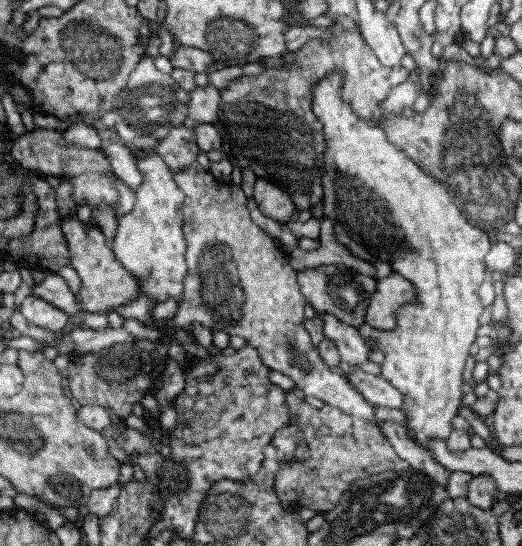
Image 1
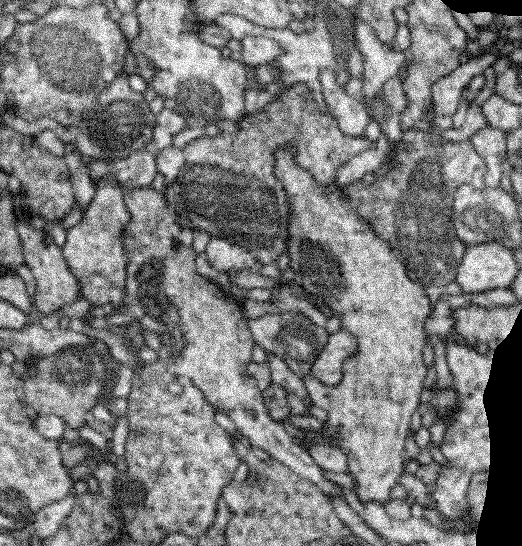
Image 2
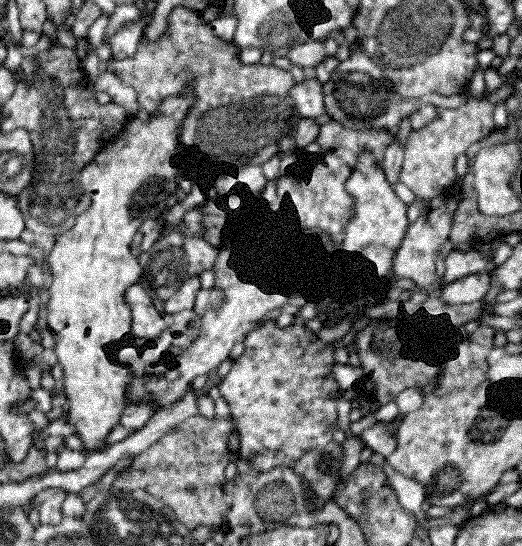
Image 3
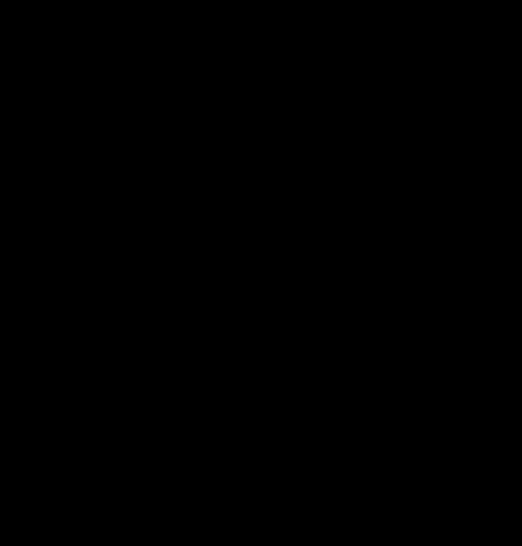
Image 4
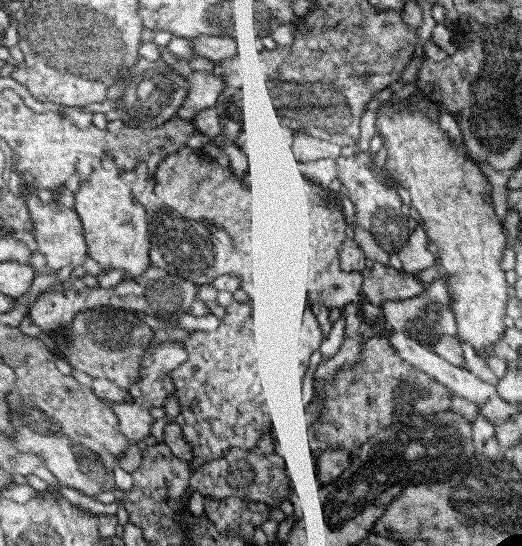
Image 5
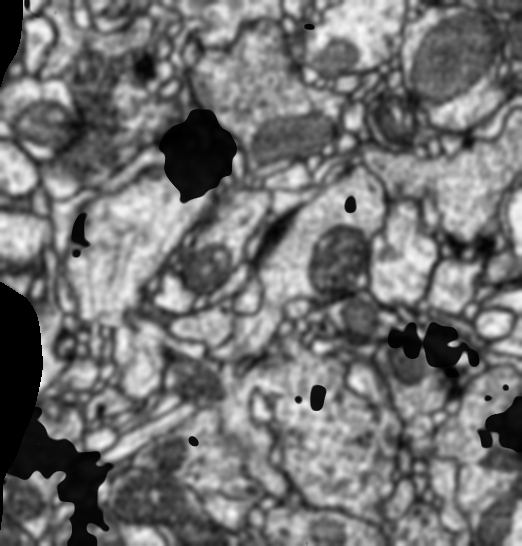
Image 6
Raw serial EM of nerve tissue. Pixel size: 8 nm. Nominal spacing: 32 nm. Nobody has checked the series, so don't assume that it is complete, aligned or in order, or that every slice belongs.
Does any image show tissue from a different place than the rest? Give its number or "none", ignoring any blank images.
none

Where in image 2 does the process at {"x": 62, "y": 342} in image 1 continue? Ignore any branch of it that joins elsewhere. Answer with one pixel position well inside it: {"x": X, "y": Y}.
{"x": 32, "y": 343}

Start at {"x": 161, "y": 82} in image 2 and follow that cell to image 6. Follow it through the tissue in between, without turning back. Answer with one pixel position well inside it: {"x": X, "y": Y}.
{"x": 346, "y": 84}

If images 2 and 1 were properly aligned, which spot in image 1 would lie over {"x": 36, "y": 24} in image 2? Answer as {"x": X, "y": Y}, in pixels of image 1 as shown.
{"x": 61, "y": 17}

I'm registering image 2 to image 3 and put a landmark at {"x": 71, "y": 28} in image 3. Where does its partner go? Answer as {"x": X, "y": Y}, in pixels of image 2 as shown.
{"x": 406, "y": 108}

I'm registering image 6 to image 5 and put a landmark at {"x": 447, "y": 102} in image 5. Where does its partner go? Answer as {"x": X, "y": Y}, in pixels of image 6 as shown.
{"x": 148, "y": 140}

